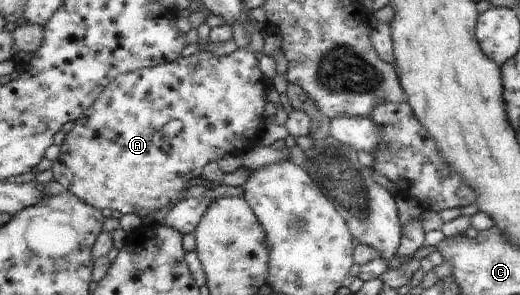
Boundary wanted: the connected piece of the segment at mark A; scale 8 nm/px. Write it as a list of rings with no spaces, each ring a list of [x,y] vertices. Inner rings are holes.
[[[249,48],[224,57],[201,50],[175,62],[118,76],[65,135],[60,160],[51,167],[53,180],[101,210],[110,208],[147,218],[158,210],[173,208],[195,186],[193,178],[202,177],[203,166],[221,160],[233,148],[245,148],[245,142],[255,138],[259,126],[265,126],[265,104],[272,110],[272,90],[270,84],[265,84],[256,56]],[[173,120],[181,120],[183,128],[173,138],[165,138],[163,128]]]

